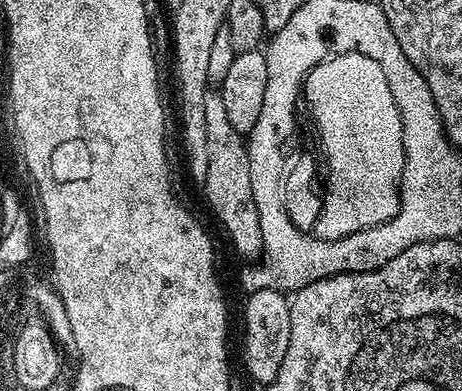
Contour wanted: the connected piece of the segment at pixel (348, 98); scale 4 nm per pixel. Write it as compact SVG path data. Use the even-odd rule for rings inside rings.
M339 53L309 72L303 93L309 96L309 109L329 160L329 195L315 226L316 236L334 241L390 221L401 209L405 148L401 112L383 67L367 55Z

